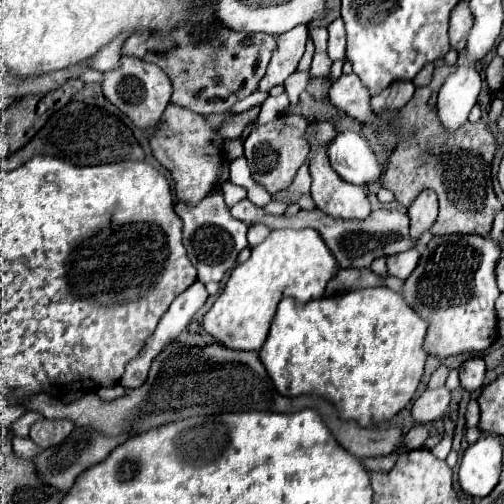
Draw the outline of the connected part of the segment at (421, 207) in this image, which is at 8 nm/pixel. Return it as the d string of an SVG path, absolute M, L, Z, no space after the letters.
M421 191L421 195L413 201L413 205L407 209L411 223L409 223L409 235L413 239L413 247L417 247L417 239L431 229L431 225L437 219L437 195L435 191Z

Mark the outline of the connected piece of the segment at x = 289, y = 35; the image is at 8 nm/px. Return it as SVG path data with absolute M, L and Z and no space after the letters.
M307 25L293 27L291 31L277 35L277 49L273 51L267 73L263 75L257 91L269 91L271 87L281 85L297 69L297 63L305 53L307 37Z

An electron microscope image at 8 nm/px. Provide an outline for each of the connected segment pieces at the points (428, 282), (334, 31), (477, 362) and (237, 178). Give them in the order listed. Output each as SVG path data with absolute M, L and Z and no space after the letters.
M443 235L433 237L425 245L425 253L413 273L405 279L401 287L401 295L421 319L429 323L427 337L425 337L425 351L435 357L449 357L459 353L479 353L485 351L497 339L497 313L495 313L495 299L499 297L497 281L495 281L495 263L501 257L499 245L491 237L479 235Z
M335 19L329 27L329 41L327 41L327 55L331 61L345 59L345 27L343 19Z
M471 357L459 367L461 387L467 391L477 391L485 381L485 361L481 357Z
M239 157L235 161L231 161L229 165L229 181L235 183L235 185L241 185L241 187L255 187L255 181L251 179L251 173L249 173L249 167L247 167L247 161L245 157Z

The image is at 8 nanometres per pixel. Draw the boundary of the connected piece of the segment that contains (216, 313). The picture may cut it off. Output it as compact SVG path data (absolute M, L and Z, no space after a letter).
M315 229L271 231L263 243L251 249L251 257L231 271L223 293L201 321L203 329L229 349L259 351L267 339L277 303L283 297L303 303L323 297L323 291L335 271L337 261Z

